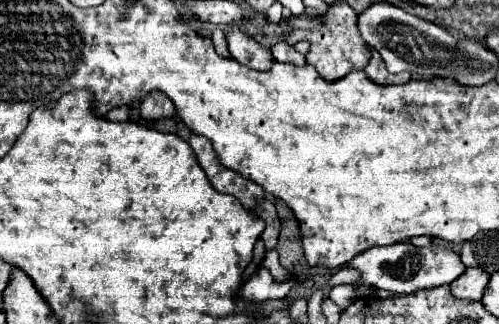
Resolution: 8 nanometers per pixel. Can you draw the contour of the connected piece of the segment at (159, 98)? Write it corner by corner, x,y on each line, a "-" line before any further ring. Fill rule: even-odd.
150,93
142,99
140,113
144,119
170,119
176,115
176,107
164,93

